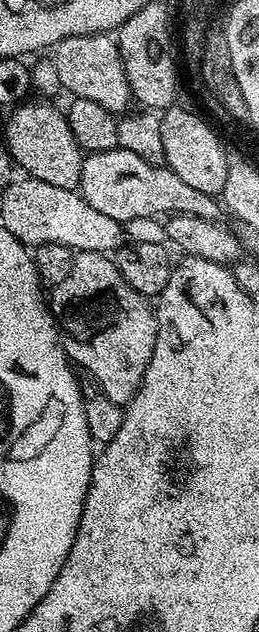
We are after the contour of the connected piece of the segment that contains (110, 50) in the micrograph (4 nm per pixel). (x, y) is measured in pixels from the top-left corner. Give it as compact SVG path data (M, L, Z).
M113 33L64 38L53 47L52 54L54 54L54 74L70 96L96 100L100 108L108 108L108 112L116 116L121 116L131 109L132 95L128 76L124 72L124 64L118 51L118 40Z

